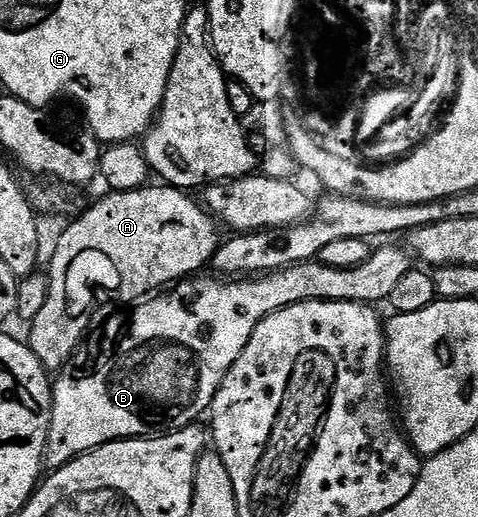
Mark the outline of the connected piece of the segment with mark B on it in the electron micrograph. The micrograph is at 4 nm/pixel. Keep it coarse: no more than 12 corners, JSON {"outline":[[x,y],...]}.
{"outline":[[412,267],[187,278],[95,311],[52,384],[45,467],[209,413],[256,326],[381,305]]}

